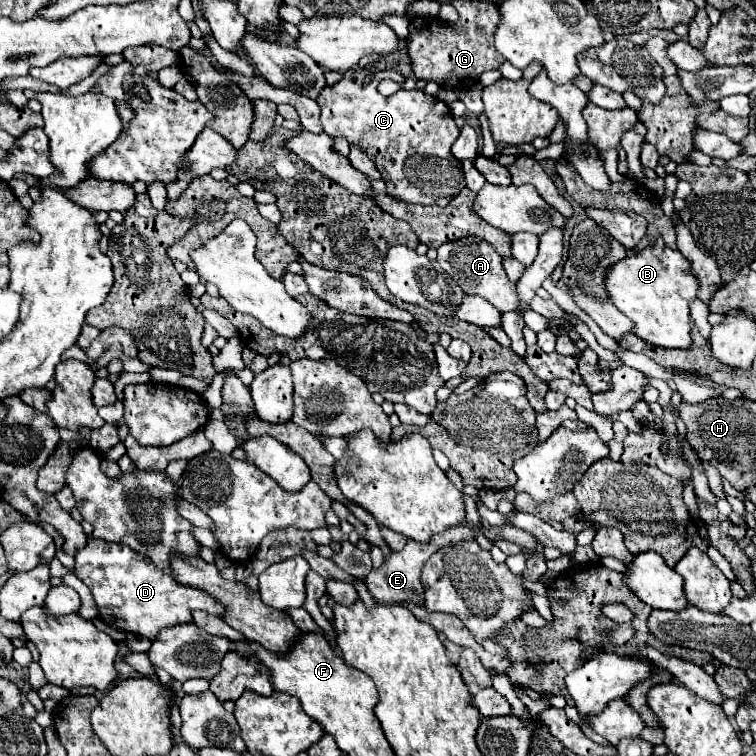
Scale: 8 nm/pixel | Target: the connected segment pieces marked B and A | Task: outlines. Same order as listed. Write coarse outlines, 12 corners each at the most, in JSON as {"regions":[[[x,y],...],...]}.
{"regions":[[[655,245],[607,269],[609,301],[639,339],[691,345],[697,281]],[[479,237],[437,247],[443,271],[465,295],[499,311],[519,309],[517,283]]]}

